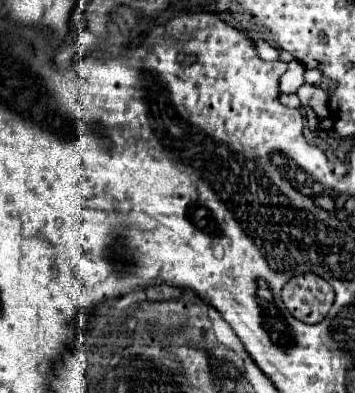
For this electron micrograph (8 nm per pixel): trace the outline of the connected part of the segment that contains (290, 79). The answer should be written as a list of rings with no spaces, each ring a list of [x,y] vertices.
[[[297,60],[289,62],[289,68],[287,68],[287,72],[281,76],[281,82],[279,82],[281,92],[297,92],[297,88],[305,84],[303,72],[305,72],[305,68],[301,66],[301,62],[297,62]]]

